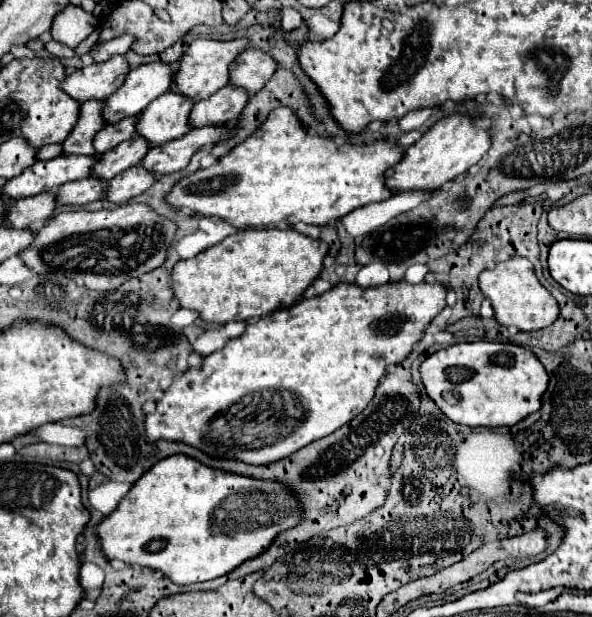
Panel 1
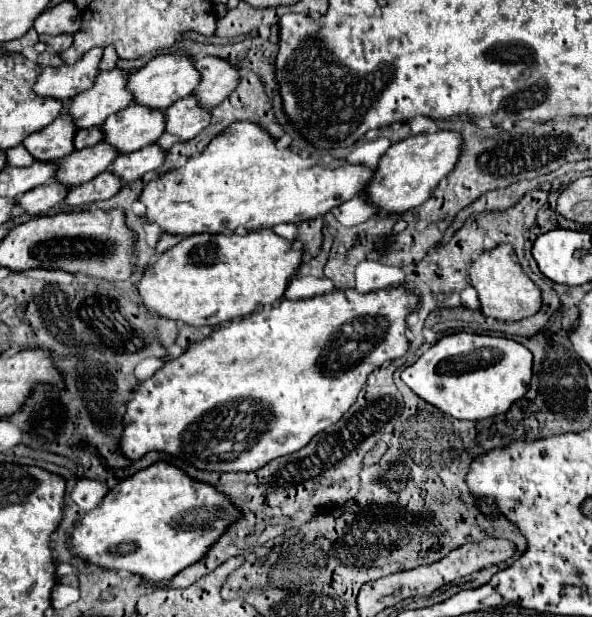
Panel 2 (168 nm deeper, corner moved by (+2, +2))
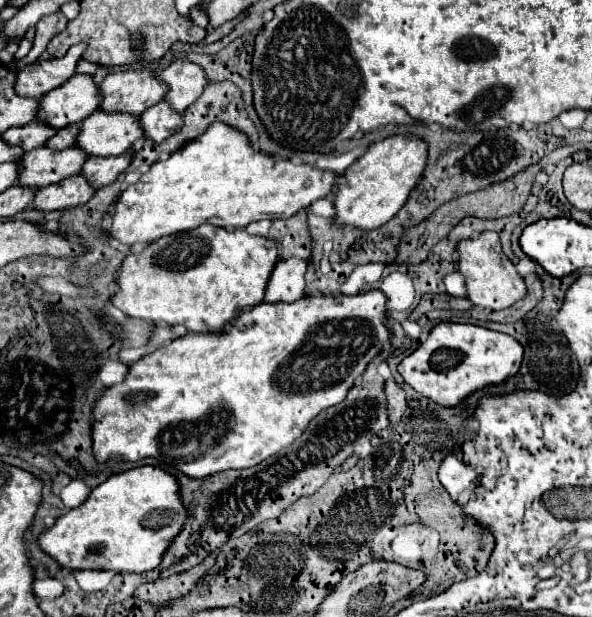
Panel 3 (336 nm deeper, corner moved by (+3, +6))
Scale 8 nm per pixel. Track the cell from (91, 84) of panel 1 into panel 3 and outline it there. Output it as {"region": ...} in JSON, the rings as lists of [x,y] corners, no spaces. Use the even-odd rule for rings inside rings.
{"region":[[[75,44],[63,58],[27,64],[21,72],[17,72],[15,92],[23,98],[41,98],[41,94],[47,94],[49,90],[61,86],[61,82],[67,82],[75,74],[75,64],[81,58],[83,50],[85,44]]]}

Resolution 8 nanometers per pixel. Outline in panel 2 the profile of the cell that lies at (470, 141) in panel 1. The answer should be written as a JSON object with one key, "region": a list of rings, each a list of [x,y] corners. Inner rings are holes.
{"region":[[[438,130],[434,134],[408,136],[388,148],[380,158],[370,186],[366,188],[368,200],[376,204],[382,212],[406,212],[424,204],[430,192],[446,178],[458,164],[464,144],[462,134],[452,130]]]}

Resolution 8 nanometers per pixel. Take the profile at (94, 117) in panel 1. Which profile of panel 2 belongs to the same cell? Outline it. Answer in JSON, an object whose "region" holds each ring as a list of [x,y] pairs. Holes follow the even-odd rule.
{"region":[[[64,112],[50,126],[46,126],[46,130],[42,130],[38,134],[30,134],[30,138],[26,138],[24,146],[36,160],[64,158],[76,150],[72,144],[76,132],[78,132],[78,128],[74,126],[70,114]]]}

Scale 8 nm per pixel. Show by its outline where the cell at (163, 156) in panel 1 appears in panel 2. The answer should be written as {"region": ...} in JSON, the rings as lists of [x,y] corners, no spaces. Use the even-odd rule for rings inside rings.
{"region":[[[150,144],[142,150],[130,152],[130,154],[120,154],[110,168],[114,174],[118,174],[124,182],[134,182],[142,178],[146,172],[162,168],[166,162],[166,150],[158,144]]]}

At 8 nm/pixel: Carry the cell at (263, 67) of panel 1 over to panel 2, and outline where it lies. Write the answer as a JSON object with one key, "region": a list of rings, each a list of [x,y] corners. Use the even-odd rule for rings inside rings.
{"region":[[[204,56],[196,60],[196,66],[202,74],[202,82],[198,84],[198,90],[194,90],[194,94],[206,108],[218,106],[222,98],[228,98],[240,84],[240,68],[224,58]]]}

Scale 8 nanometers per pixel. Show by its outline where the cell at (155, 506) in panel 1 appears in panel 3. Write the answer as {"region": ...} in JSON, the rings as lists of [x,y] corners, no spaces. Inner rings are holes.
{"region":[[[139,466],[113,474],[93,488],[81,506],[41,532],[37,544],[69,570],[147,572],[161,564],[161,554],[181,530],[181,522],[185,522],[185,508],[177,498],[175,478],[157,466]]]}

